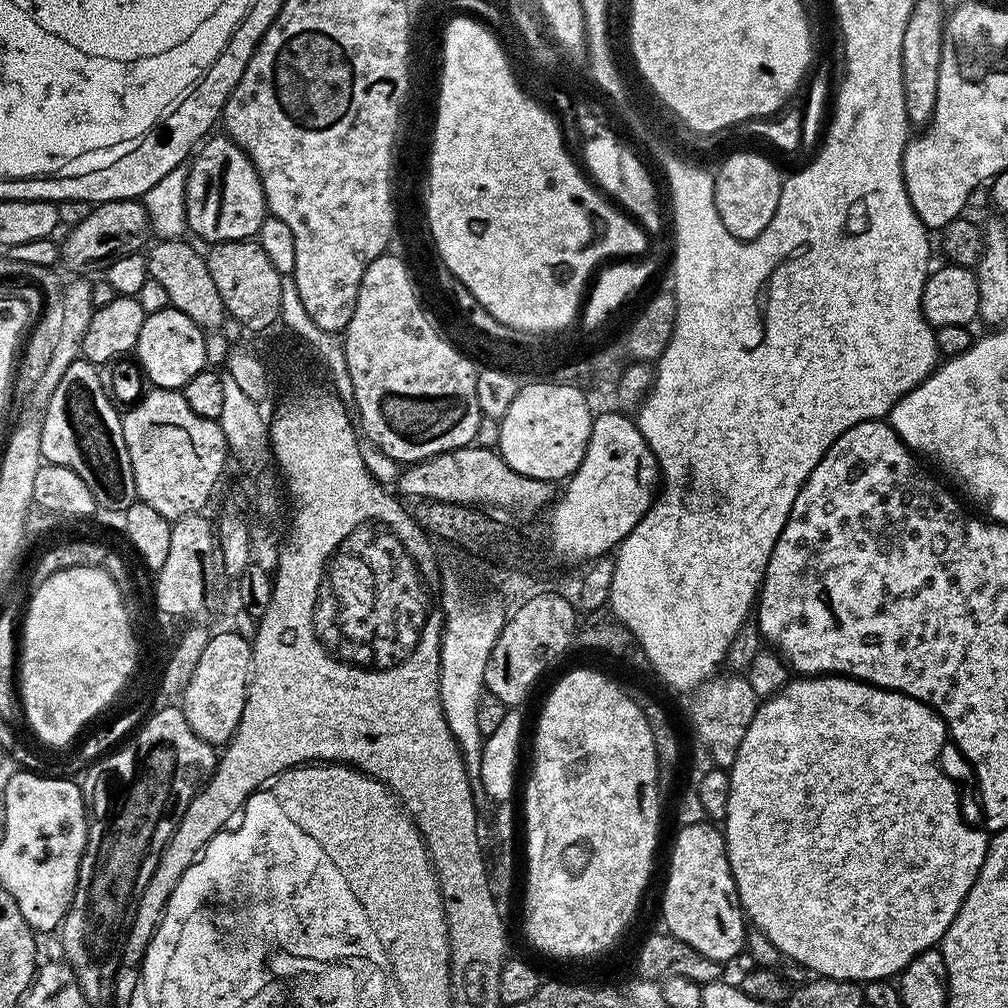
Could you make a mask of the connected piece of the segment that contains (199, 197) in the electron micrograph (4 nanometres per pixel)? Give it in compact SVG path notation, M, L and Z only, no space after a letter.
M227 135L215 136L199 145L190 160L192 168L187 169L188 228L207 242L252 240L259 233L266 215L260 175L243 148L238 147Z

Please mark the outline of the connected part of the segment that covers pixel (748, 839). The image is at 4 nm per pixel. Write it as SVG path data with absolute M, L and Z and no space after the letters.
M843 674L801 675L799 678L789 679L788 683L780 689L778 694L767 697L757 707L752 721L746 726L746 732L738 746L736 757L728 772L728 777L730 778L730 802L726 806L726 814L722 821L722 831L740 906L744 909L747 919L755 927L762 929L766 934L766 938L770 938L770 942L774 942L774 946L778 946L781 957L788 959L789 956L790 959L794 960L792 962L795 962L799 967L815 974L817 977L829 976L835 980L854 980L857 982L887 980L903 972L905 966L915 956L935 949L940 941L943 940L946 930L950 930L950 922L954 922L954 918L958 914L966 894L970 894L970 886L974 886L974 882L978 878L978 870L982 870L982 862L988 853L988 841L990 839L987 831L981 830L979 827L977 827L978 829L971 828L964 821L963 814L960 813L960 796L956 793L956 784L940 769L940 751L944 748L944 740L946 744L944 720L930 705L914 699L913 696L907 696L901 692L891 692L889 688L879 688L877 684L867 684L864 680L856 680Z

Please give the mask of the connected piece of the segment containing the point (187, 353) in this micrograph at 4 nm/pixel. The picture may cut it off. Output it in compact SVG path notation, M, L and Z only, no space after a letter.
M169 306L145 315L134 356L143 368L145 377L155 387L180 390L186 382L190 382L190 378L194 378L194 374L205 371L208 344L204 341L204 336L205 329L198 327L186 314Z

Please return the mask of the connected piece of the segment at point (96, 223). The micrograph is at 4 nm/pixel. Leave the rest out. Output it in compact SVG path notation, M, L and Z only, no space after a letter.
M139 199L98 204L91 209L88 217L67 229L68 237L64 244L62 240L59 245L60 260L72 268L88 268L99 260L111 262L117 256L140 252L149 243L148 232L150 236L149 212Z

